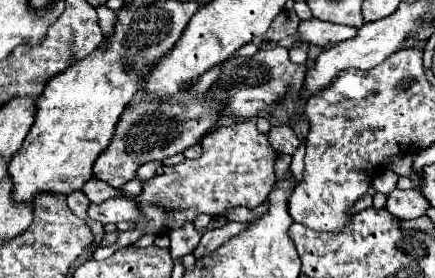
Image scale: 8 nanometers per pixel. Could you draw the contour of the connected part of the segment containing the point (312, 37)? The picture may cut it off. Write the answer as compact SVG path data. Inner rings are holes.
M317 18L311 20L303 20L297 28L297 32L293 36L287 36L279 42L279 46L283 48L293 48L297 42L305 42L309 46L329 46L329 44L337 44L343 42L347 38L353 38L357 34L357 30L349 28L349 26L335 26L331 22L323 22Z

